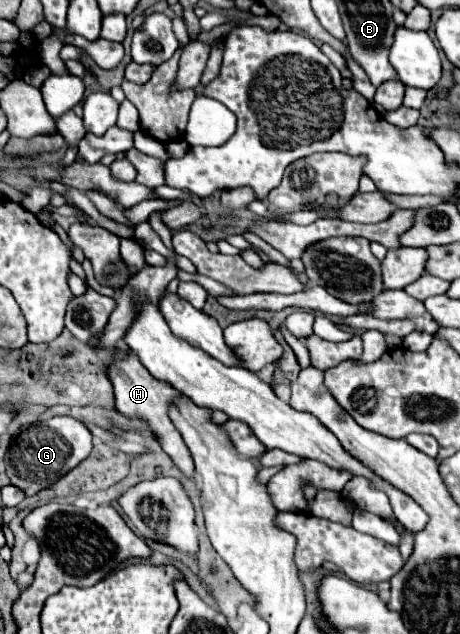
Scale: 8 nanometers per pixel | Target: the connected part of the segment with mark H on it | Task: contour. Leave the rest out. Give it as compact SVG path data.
M130 354L124 360L114 360L108 368L108 376L114 384L114 396L116 396L116 410L122 412L128 418L140 418L142 422L146 422L150 426L150 430L154 432L154 436L158 438L162 450L174 460L174 464L182 470L184 476L192 478L194 476L194 460L190 458L190 450L186 446L186 442L182 440L180 432L174 428L172 420L168 418L168 410L174 398L180 398L182 394L176 392L170 384L156 380L144 366L142 362Z

